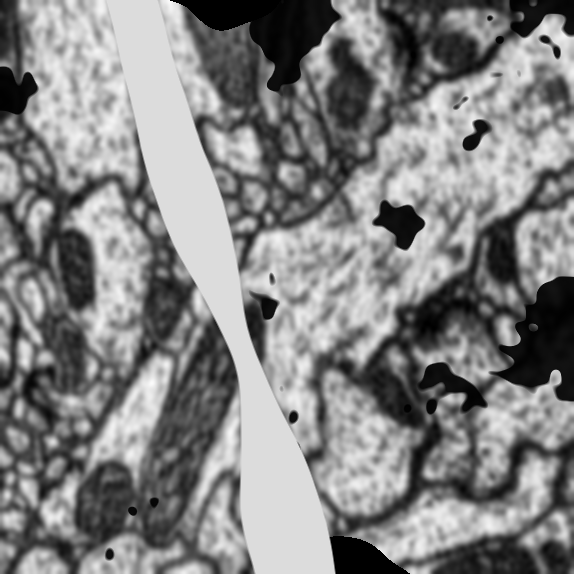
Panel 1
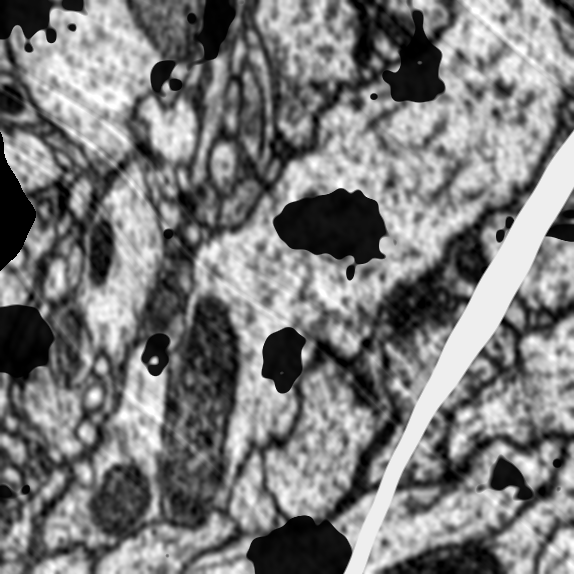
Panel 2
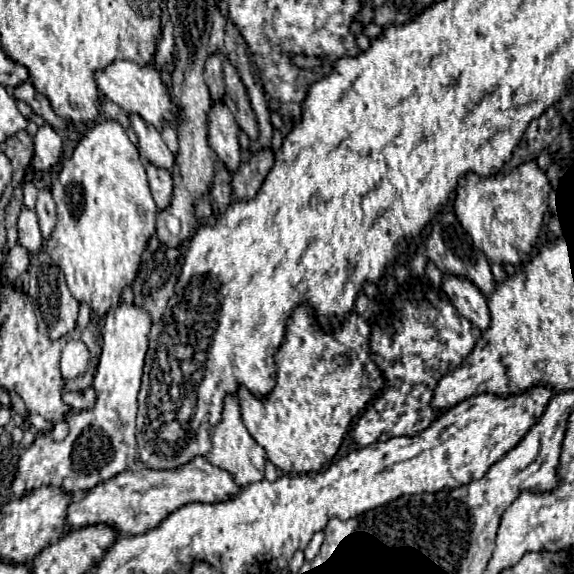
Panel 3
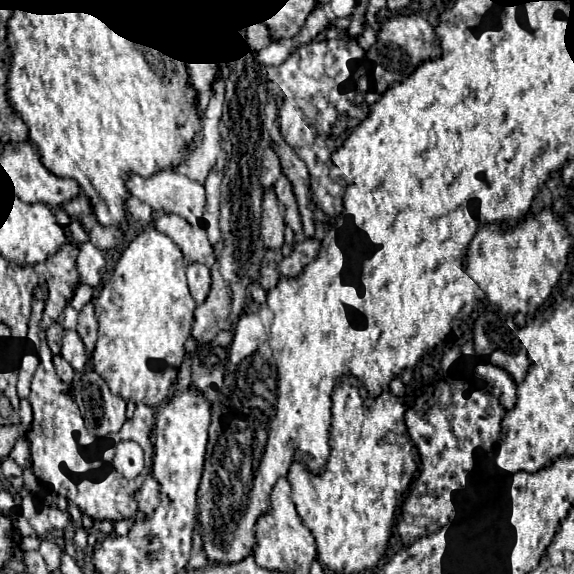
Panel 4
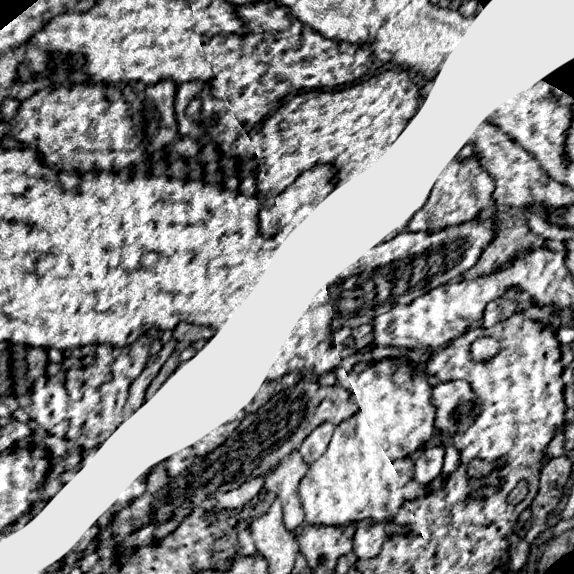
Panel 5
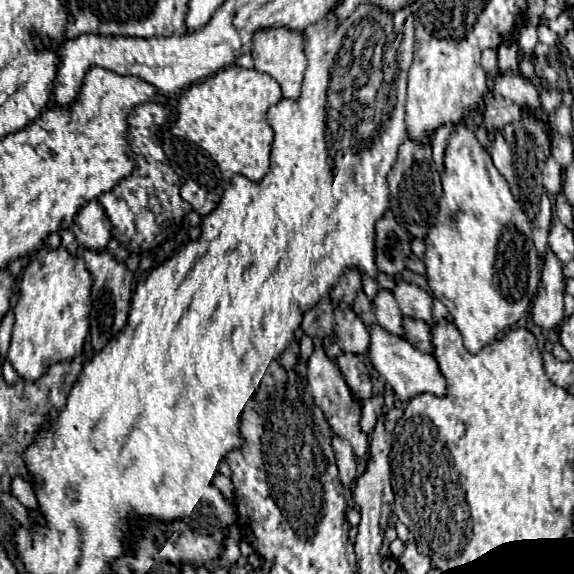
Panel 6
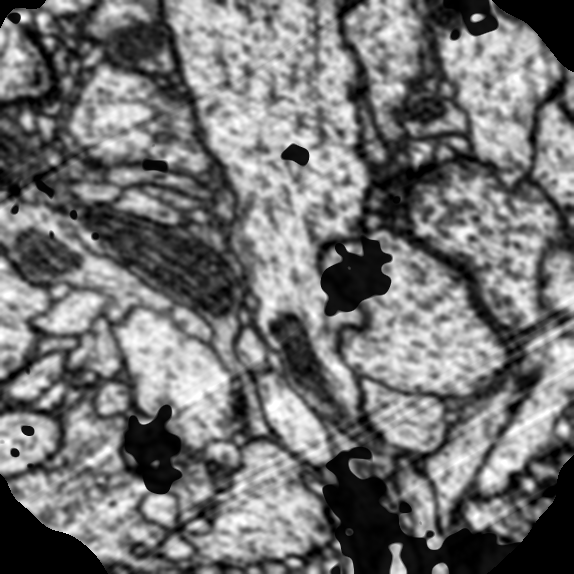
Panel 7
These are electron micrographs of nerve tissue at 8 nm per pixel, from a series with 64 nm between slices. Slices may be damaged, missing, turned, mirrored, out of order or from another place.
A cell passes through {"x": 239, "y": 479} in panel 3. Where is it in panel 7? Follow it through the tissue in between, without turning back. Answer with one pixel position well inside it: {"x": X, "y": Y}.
{"x": 414, "y": 423}

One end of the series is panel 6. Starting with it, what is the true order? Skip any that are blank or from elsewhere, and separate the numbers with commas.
6, 1, 2, 3, 4, 5, 7

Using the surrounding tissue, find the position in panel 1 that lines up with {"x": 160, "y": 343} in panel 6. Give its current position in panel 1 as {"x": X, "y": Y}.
{"x": 445, "y": 217}

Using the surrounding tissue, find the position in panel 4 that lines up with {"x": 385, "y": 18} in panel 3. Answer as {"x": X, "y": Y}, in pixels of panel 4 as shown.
{"x": 387, "y": 85}

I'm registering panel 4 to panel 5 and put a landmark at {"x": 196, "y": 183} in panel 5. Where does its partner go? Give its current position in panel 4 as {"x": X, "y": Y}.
{"x": 431, "y": 344}

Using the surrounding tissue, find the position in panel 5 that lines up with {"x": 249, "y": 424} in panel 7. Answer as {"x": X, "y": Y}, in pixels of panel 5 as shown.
{"x": 412, "y": 364}

